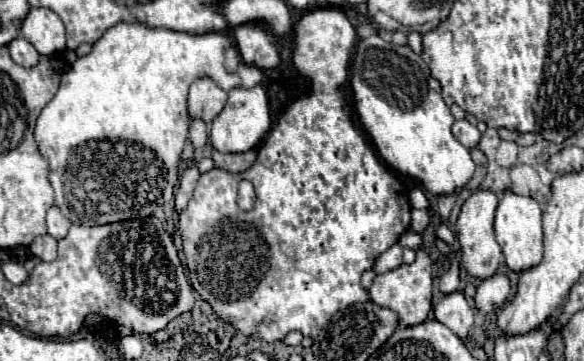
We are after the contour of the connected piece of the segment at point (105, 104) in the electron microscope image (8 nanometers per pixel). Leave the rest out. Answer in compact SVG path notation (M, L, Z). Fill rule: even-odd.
M120 22L106 30L90 54L66 66L56 96L38 116L34 136L40 142L40 152L50 162L56 204L72 224L98 226L132 220L150 216L158 206L164 206L164 192L170 194L178 180L178 162L190 128L186 112L188 86L202 76L212 78L226 92L242 84L236 72L224 68L228 44L226 32L188 34L150 28L142 22Z

